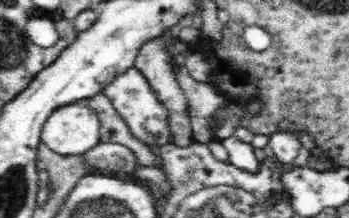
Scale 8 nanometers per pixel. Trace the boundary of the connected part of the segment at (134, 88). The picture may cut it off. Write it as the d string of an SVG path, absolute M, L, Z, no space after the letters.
M135 66L124 75L118 75L114 82L108 84L103 94L110 100L116 111L122 115L122 119L128 124L133 136L151 147L172 144L172 133L170 133L167 120L169 112L156 99L156 93L152 91L146 78Z

